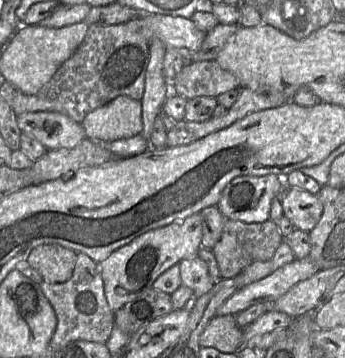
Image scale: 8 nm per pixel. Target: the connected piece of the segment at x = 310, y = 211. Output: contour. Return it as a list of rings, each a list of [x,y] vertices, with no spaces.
[[[287,187],[282,207],[283,215],[292,221],[296,229],[308,233],[316,226],[323,212],[317,195],[296,187]]]

